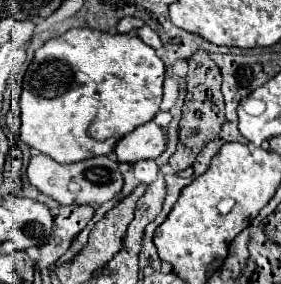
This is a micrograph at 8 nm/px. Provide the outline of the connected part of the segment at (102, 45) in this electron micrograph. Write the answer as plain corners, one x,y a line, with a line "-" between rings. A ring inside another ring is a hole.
89,28
67,30
35,50
19,98
19,140
57,162
79,162
109,154
117,140
153,120
159,112
163,78
165,64
135,34
107,34
-
41,64
55,64
55,72
45,78
45,74
39,74

